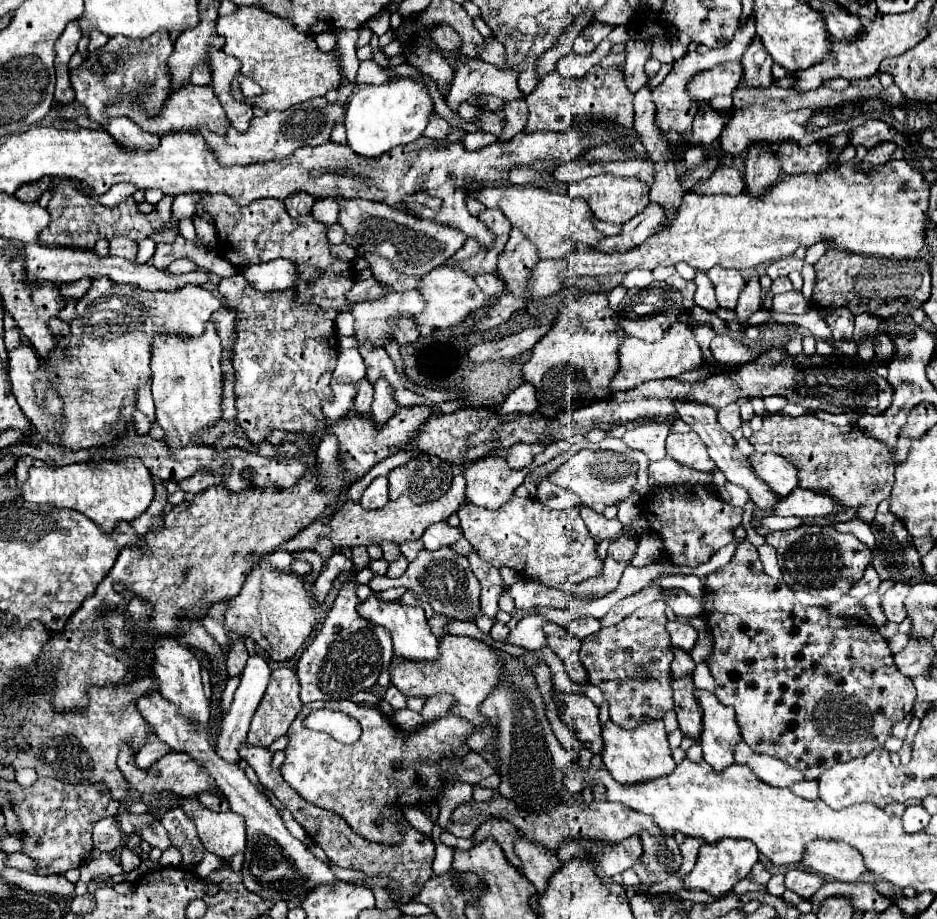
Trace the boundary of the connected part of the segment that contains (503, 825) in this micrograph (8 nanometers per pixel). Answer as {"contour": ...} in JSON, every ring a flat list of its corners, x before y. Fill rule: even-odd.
{"contour":[[487,819,485,823,481,823,481,825,477,827,473,839,475,839,475,843,479,843,479,841,483,841,485,837,493,837,493,839,501,845,507,861,509,861,513,867,521,867,519,857,513,853,513,843,515,843,515,837,517,837,517,829,515,829,513,823,509,823,509,821,505,821,505,819]]}

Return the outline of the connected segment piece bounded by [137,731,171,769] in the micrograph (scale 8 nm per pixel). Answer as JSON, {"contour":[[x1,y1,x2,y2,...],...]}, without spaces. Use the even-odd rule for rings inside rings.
{"contour":[[149,731,147,741,143,743,143,747,137,753,137,767,139,769,149,769,159,757,171,753,171,747,167,743,163,743,153,731]]}

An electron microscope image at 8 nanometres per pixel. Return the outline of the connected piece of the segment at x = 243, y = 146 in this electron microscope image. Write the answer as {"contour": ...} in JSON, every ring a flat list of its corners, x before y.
{"contour":[[317,97,305,103,299,103,295,107,289,107,287,111,269,111,263,117,253,117,245,133,239,133,233,127,229,127,225,135,211,133,207,127,189,129,189,133,201,133,221,165,251,165,259,161,283,159,299,147,305,147,305,145,313,147,313,145,321,145,329,141,331,129,341,117,343,117,341,105,331,105,325,101,325,97]]}

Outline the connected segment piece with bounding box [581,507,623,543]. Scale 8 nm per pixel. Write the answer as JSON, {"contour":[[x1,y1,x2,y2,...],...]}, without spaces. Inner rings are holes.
{"contour":[[585,507,581,509,581,517,583,517,583,521,585,521,585,525,587,525,589,533,591,533,591,537,597,543,601,543,607,537,613,541,617,537,617,533,623,529,623,525,621,525,619,519,607,519,601,513,595,513,595,511,585,509]]}

